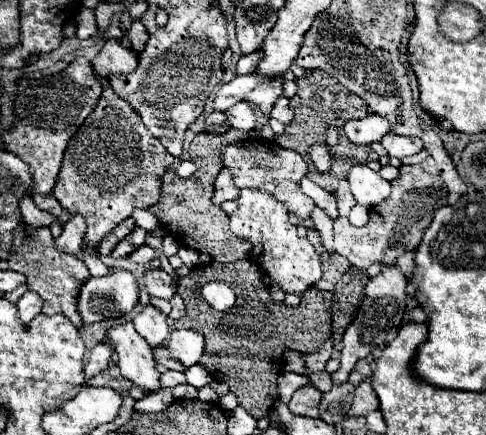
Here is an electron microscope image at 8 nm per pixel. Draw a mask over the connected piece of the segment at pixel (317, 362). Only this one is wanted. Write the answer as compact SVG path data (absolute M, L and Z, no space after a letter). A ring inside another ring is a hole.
M328 341L324 347L320 347L320 351L304 355L306 369L308 369L308 371L322 371L324 365L326 365L326 361L330 359L330 355L332 355L332 343Z

